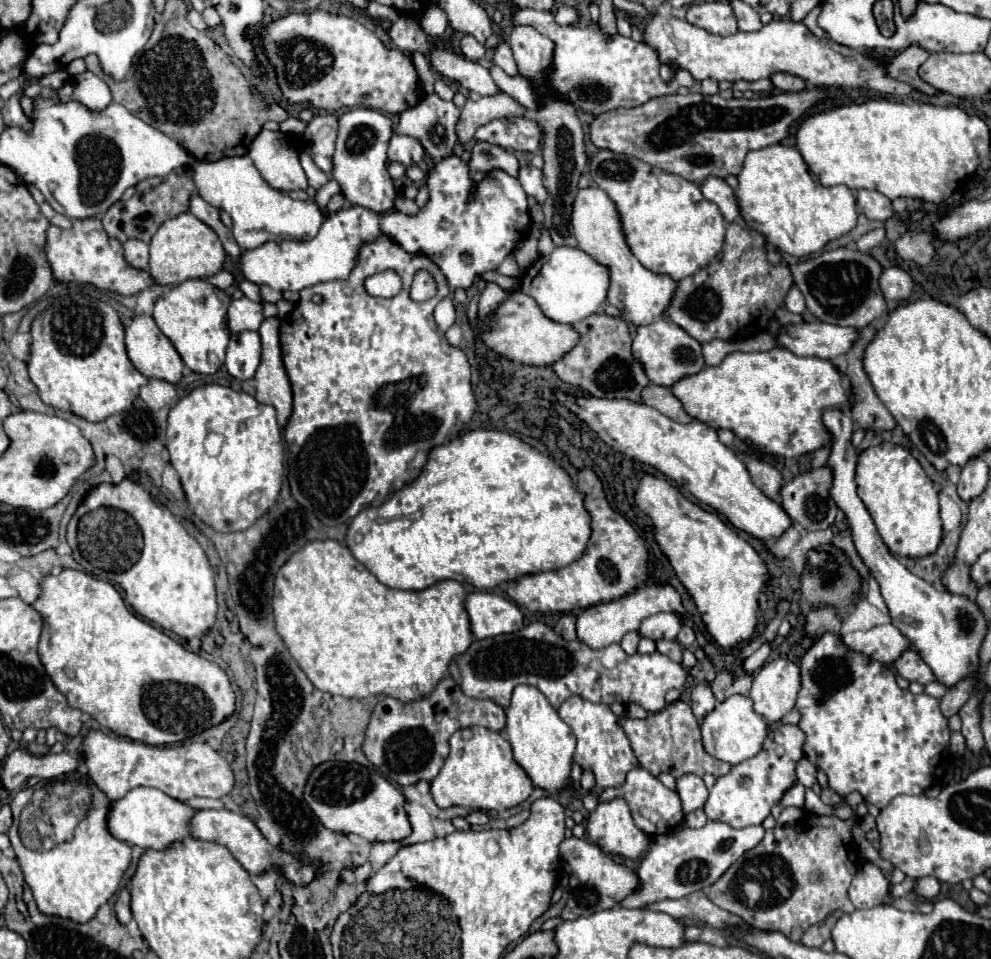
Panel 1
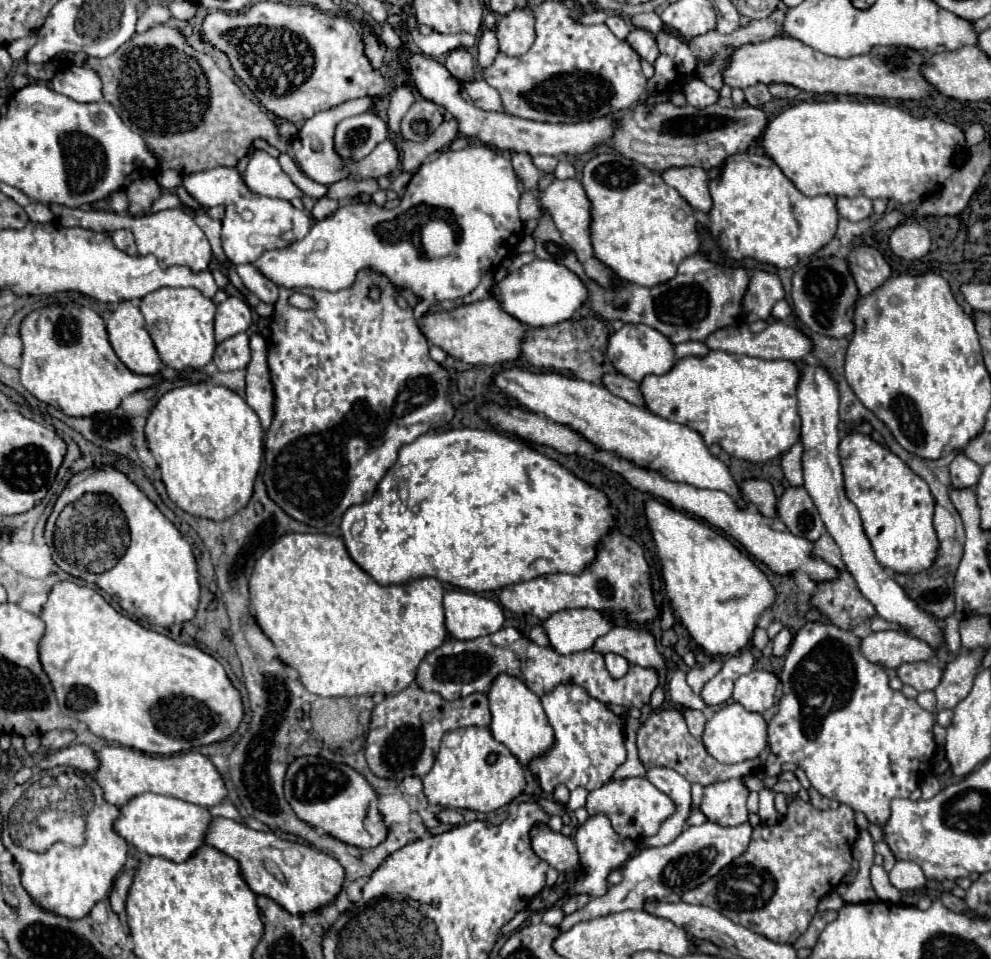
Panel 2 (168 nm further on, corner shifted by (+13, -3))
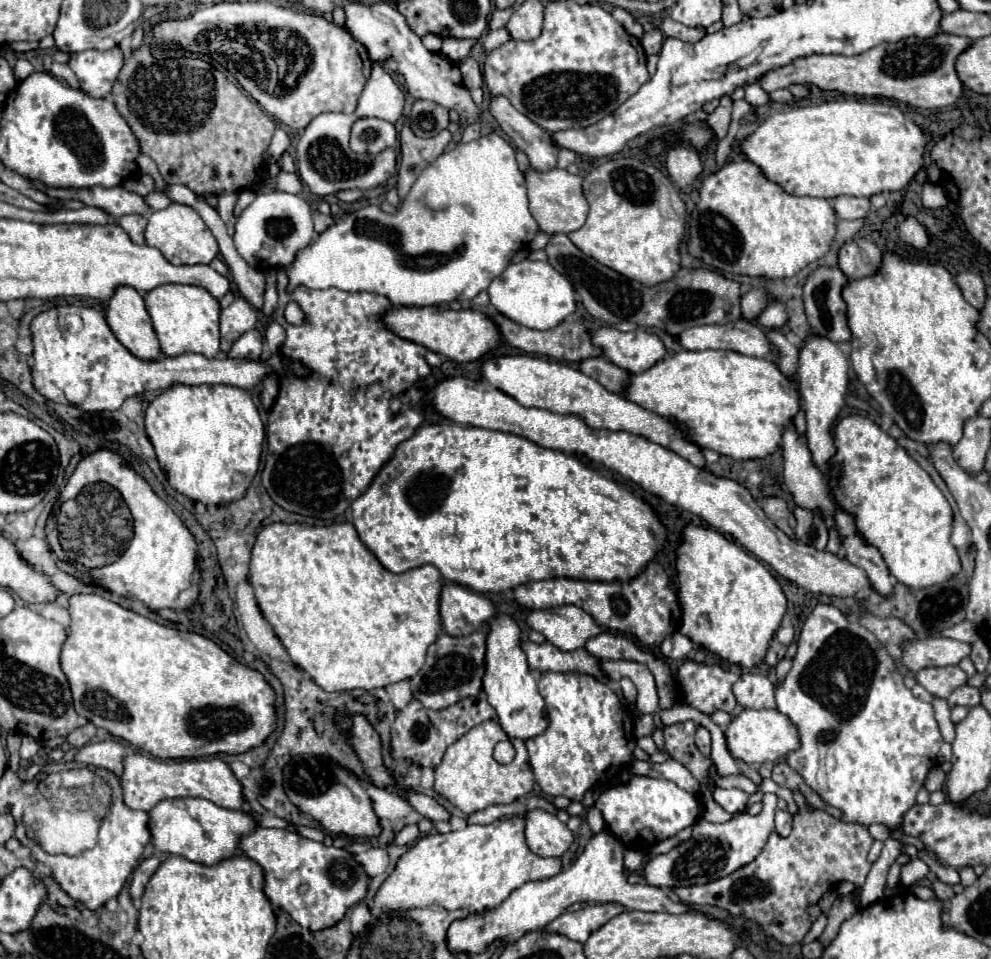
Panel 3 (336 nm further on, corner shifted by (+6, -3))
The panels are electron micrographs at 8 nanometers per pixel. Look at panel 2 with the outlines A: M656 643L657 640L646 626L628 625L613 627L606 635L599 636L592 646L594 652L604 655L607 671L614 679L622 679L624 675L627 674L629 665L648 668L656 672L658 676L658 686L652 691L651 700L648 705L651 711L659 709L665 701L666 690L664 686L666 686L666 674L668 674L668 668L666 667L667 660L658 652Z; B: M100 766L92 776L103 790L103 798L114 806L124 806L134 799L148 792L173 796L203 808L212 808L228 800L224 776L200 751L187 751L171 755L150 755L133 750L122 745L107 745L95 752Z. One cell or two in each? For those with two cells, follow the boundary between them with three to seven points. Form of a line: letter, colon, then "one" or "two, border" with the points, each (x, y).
A: two, border (604, 655), (609, 652), (617, 653), (629, 664)
B: one

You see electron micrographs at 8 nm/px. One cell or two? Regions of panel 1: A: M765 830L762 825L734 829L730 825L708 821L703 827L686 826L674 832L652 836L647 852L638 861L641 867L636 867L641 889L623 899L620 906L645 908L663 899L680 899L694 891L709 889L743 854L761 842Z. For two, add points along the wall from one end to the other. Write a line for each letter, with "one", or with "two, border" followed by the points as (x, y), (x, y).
A: one

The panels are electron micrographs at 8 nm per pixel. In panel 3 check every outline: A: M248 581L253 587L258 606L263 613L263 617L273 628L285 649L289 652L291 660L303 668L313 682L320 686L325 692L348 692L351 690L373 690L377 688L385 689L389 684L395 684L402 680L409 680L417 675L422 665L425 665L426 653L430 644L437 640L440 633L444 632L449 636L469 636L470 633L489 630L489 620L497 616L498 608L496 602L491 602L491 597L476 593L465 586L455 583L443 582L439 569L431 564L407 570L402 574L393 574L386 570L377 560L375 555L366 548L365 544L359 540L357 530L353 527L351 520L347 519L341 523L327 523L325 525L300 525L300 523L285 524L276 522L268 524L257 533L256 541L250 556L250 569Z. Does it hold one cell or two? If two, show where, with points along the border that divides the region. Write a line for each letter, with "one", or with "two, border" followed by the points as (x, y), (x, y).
A: two, border (444, 583), (440, 590), (437, 604), (441, 629), (443, 631)

